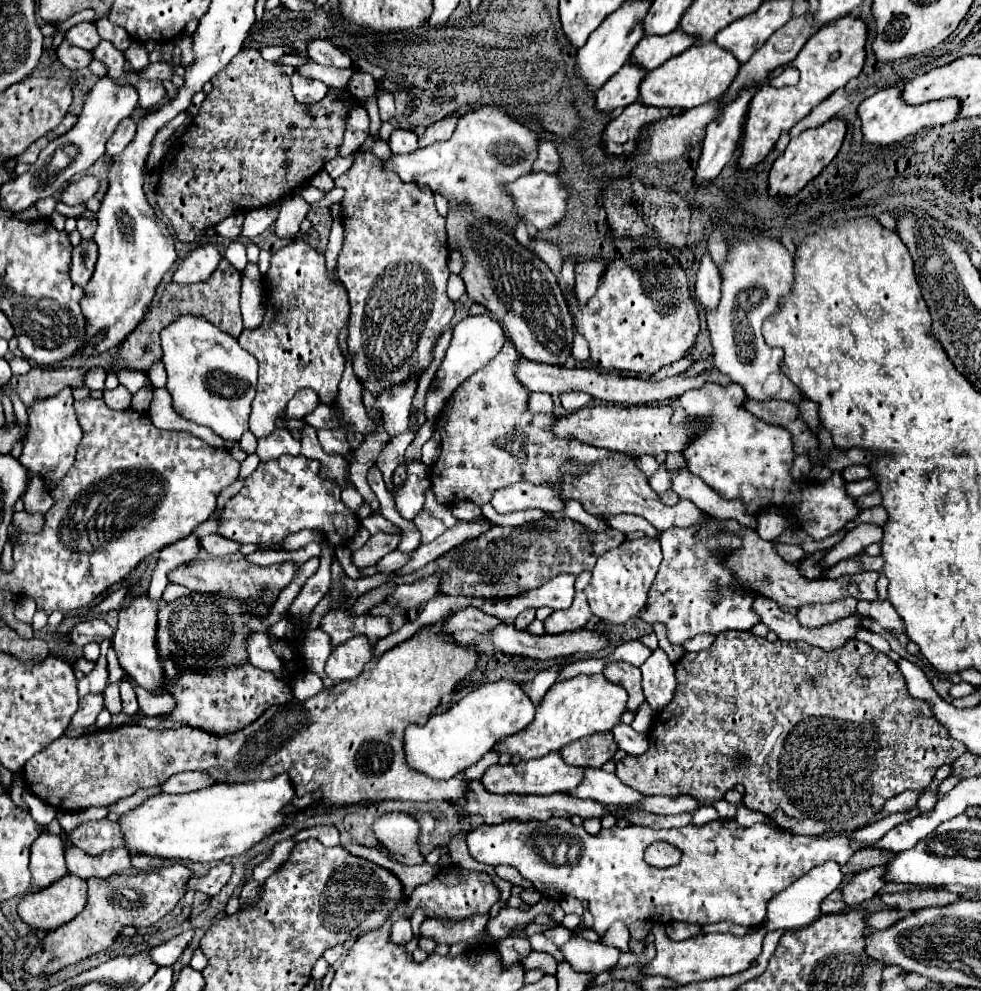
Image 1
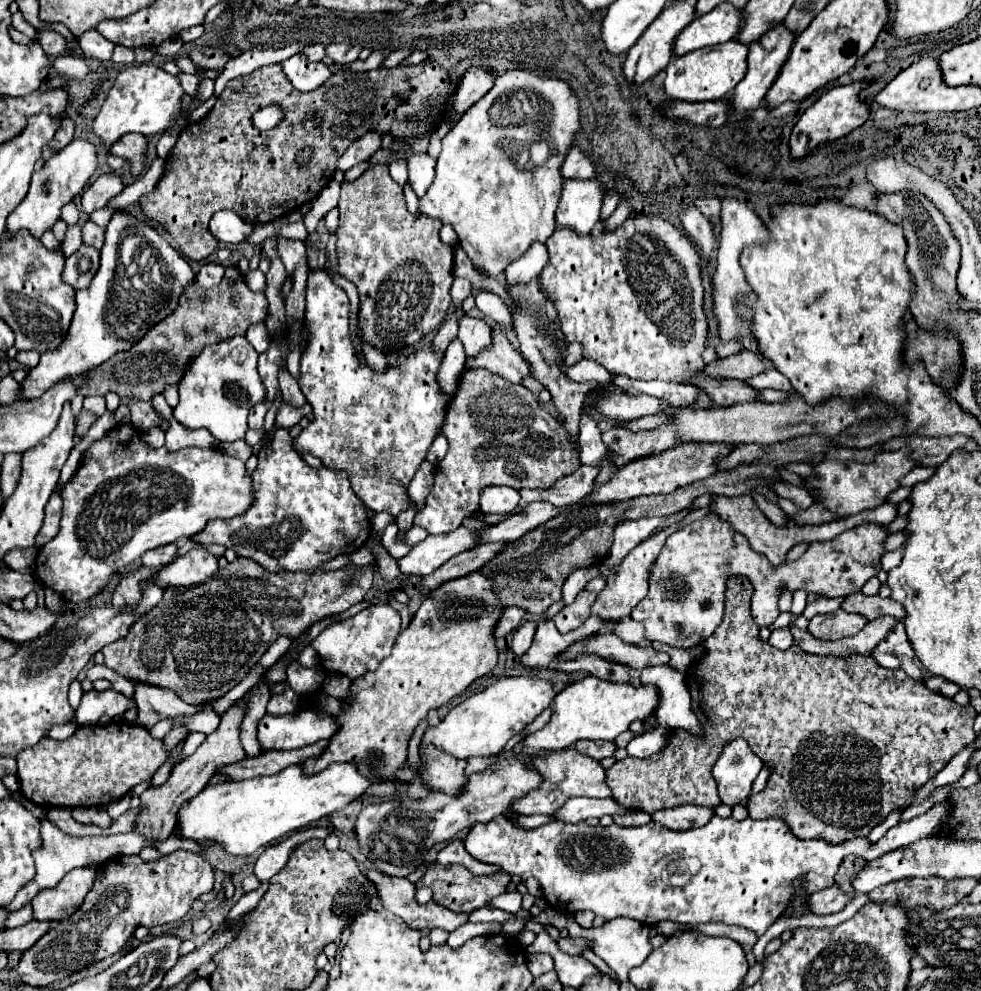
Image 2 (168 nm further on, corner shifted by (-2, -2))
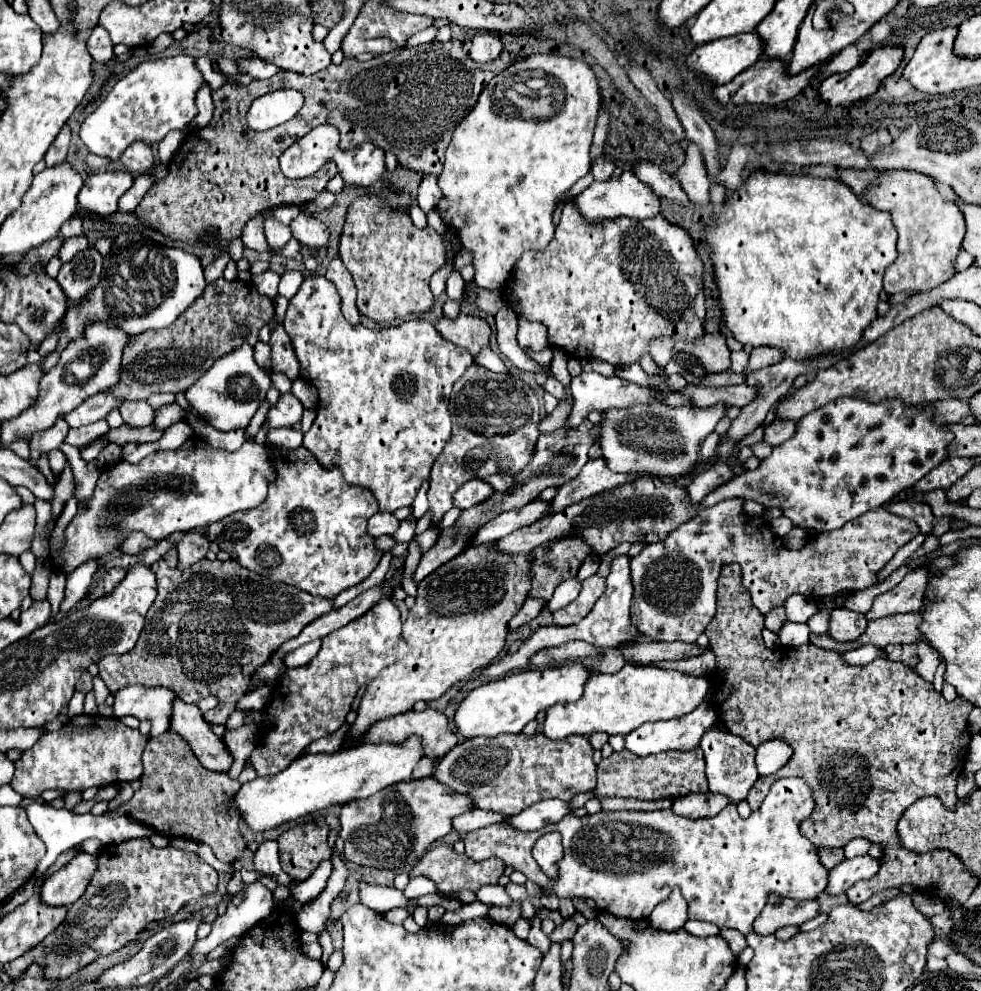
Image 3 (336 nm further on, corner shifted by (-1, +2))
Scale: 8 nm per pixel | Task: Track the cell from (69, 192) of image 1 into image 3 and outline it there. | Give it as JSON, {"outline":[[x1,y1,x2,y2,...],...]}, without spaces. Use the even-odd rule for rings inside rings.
{"outline":[[93,172,87,176,81,192,81,210,97,216,111,216,117,212,117,200,131,188,133,174,129,172]]}

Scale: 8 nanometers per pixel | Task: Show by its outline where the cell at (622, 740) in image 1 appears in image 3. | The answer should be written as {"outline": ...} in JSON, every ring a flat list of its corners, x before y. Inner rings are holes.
{"outline":[[701,704,699,708,695,708,691,714,683,716,683,718,643,724,635,732,629,732,625,736,625,748,637,756,649,756,649,754,659,754,659,752,667,752,667,750,691,750,699,744,701,736,705,734,705,730,709,730,715,724,715,720,717,720,715,710,709,704]]}

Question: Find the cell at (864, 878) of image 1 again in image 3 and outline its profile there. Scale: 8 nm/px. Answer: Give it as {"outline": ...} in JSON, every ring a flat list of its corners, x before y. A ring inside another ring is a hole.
{"outline":[[769,896,767,906,755,920,753,930,757,934,775,934,783,926,797,926,821,914,819,900,789,900,781,896]]}

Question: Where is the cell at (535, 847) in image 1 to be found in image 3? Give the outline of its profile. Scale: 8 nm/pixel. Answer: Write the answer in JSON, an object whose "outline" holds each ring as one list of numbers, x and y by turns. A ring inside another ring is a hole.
{"outline":[[781,778,771,786,763,806,747,820,743,820,735,804,723,808,717,816,701,818,701,820,687,820,675,816,671,810,657,810,657,812,605,812,587,814,583,818,565,816,557,824,549,824,537,832,517,832,509,828,509,824,491,824,485,828,477,828,467,832,465,854,471,860,487,860,487,858,501,858,507,866,523,872,527,880,539,884,541,888,549,888,557,898,589,898,601,910,611,912,619,918,629,920,647,920,649,914,657,904,669,898,673,888,677,886,687,900,689,906,689,920,707,920,717,924,719,928,733,928,741,934,753,932,753,920,759,916,763,906,767,904,769,894,787,896,793,900,809,900,817,898,825,884,829,870,821,864,817,856,817,848,799,834,799,822,805,820,813,812,813,798,811,790,801,778],[549,832,559,832,563,836,563,858,557,862,559,874,557,878,549,878,541,872,541,866,533,860,531,850,533,844]]}

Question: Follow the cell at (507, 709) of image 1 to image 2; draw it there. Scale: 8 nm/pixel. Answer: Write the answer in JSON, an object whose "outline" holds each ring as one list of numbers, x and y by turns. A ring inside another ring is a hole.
{"outline":[[526,676,502,678,486,690,454,706,438,726,430,726,426,730,422,744,434,744,458,758,500,754,514,734,522,732,526,724,530,724,538,714,542,714,542,710,552,704,554,696,554,684,548,680,534,680]]}

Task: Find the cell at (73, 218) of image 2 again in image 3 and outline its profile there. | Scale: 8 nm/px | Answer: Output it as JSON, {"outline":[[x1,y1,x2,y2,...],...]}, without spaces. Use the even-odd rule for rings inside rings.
{"outline":[[79,216,69,218,69,220,61,226,61,236,65,236,65,238,69,238,69,236,79,236,79,234,83,234,83,230,81,230,81,218,79,218]]}

